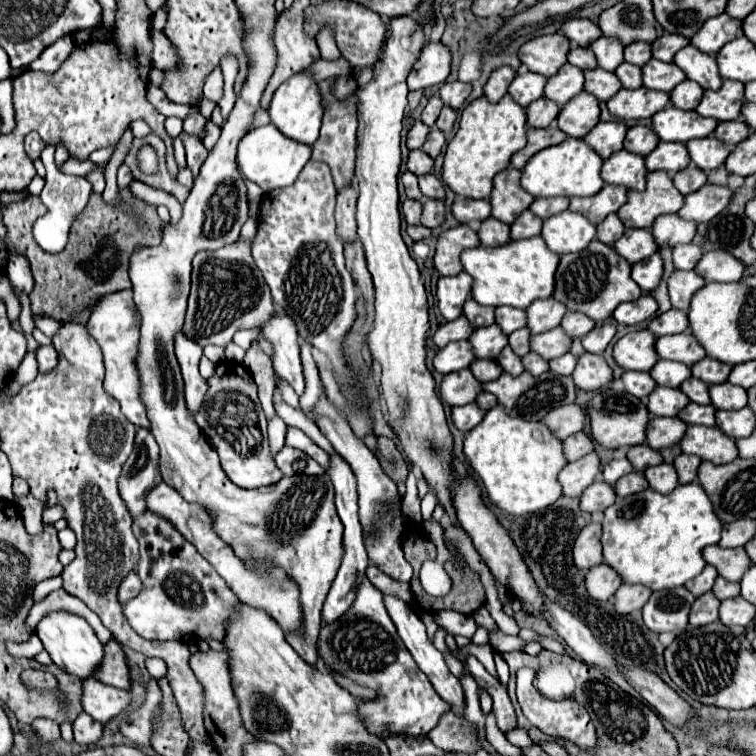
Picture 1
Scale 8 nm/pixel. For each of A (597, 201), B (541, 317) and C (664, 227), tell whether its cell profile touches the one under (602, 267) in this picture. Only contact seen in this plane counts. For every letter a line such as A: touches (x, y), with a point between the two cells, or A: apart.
A: apart
B: touches (561, 302)
C: apart

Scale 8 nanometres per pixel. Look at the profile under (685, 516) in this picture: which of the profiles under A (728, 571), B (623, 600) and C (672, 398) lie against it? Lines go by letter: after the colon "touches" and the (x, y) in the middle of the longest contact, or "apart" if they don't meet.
A: touches (703, 550)
B: touches (638, 584)
C: apart

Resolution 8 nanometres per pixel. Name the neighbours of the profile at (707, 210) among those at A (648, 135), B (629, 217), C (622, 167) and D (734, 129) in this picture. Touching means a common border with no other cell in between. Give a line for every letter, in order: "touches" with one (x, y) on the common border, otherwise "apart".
A: apart
B: touches (682, 205)
C: apart
D: apart

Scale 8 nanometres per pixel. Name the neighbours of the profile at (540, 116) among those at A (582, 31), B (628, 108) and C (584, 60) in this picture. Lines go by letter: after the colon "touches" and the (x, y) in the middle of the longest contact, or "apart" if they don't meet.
A: apart
B: apart
C: apart

